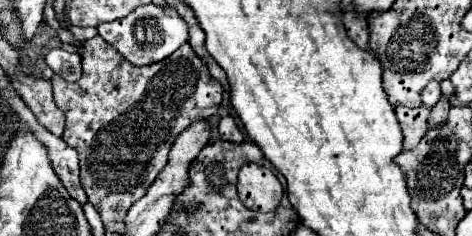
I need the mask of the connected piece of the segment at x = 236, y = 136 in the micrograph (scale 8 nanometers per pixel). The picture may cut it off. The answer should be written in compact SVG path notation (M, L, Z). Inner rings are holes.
M232 117L220 119L218 131L220 131L220 137L222 137L224 141L232 141L232 143L242 143L242 141L244 141L244 135L240 133L240 129L236 127L236 123L234 123Z

